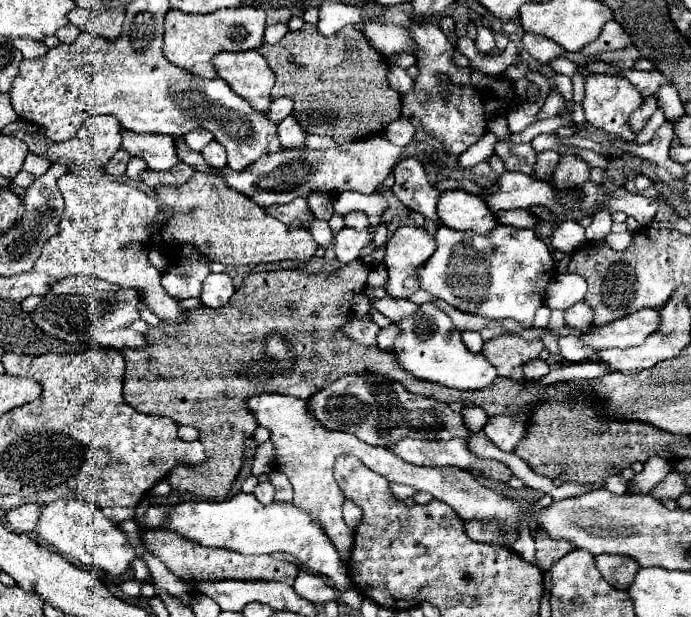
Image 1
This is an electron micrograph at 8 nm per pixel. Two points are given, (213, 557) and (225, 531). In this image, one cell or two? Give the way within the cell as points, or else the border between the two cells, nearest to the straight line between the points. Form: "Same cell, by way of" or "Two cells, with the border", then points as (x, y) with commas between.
Two cells, with the border (166, 530), (177, 532), (183, 538), (202, 544), (202, 547), (226, 548), (226, 551), (240, 552), (242, 555), (247, 556), (269, 555), (274, 557)

